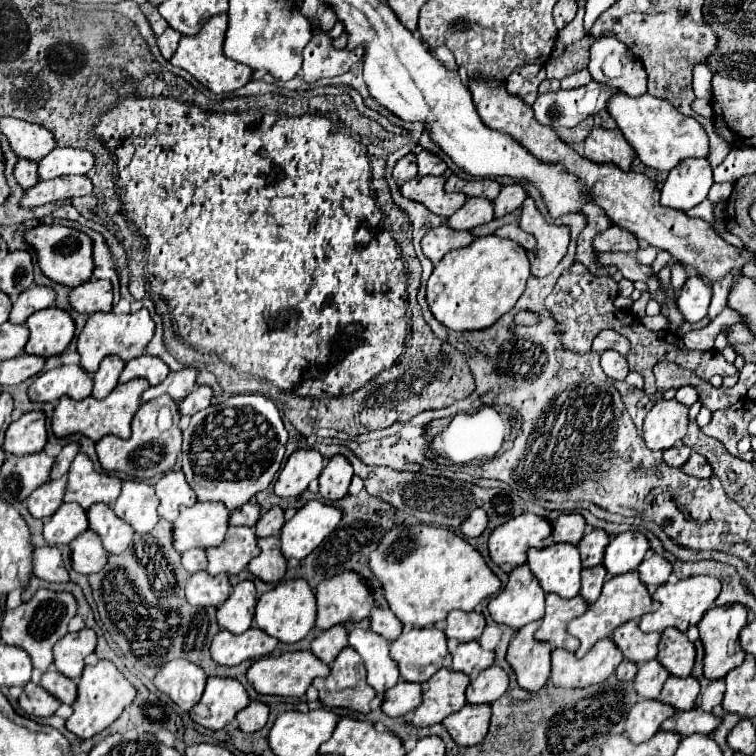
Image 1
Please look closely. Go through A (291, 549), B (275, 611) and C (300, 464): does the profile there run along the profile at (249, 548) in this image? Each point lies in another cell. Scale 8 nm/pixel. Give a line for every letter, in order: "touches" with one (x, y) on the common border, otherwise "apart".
A: apart
B: apart
C: apart

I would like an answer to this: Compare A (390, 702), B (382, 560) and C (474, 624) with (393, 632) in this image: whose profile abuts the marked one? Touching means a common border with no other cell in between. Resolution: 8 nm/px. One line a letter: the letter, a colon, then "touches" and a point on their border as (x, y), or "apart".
A: apart
B: touches (396, 617)
C: apart

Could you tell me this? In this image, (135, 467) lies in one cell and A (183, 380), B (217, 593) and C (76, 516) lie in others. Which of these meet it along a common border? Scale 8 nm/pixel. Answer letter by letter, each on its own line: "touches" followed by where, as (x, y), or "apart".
A: touches (161, 395)
B: apart
C: apart

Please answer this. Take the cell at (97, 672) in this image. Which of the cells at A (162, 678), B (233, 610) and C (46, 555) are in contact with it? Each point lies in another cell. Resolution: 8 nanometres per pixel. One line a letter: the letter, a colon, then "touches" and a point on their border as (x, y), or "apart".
A: apart
B: apart
C: apart

